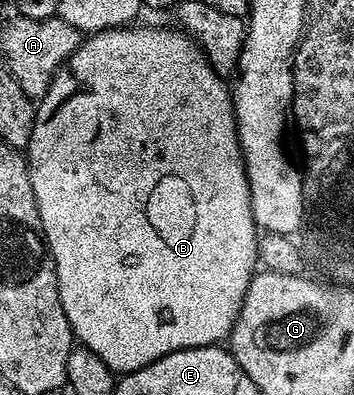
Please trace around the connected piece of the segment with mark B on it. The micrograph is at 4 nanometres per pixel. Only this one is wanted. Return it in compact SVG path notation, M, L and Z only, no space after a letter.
M121 27L118 29L102 29L99 33L85 36L81 40L79 47L74 51L74 55L68 60L68 64L56 72L56 77L50 83L50 87L39 98L36 105L36 122L32 138L26 150L28 158L28 170L30 171L30 183L34 187L34 199L38 203L38 215L42 219L42 231L44 241L48 245L50 255L54 259L54 267L58 275L58 295L62 299L62 311L72 328L73 338L83 348L94 351L106 367L110 367L113 374L123 375L133 373L166 355L170 355L179 349L193 349L203 345L215 345L223 342L231 334L236 316L240 314L240 308L244 302L252 278L258 269L258 226L252 214L252 196L248 186L248 173L244 169L244 154L240 147L240 138L236 135L236 110L234 108L234 97L224 86L225 78L213 69L211 63L205 56L204 50L198 46L196 41L179 28L174 29L136 29L137 27Z

